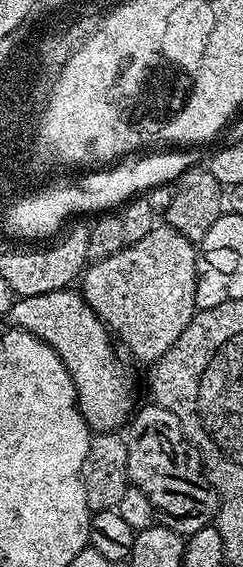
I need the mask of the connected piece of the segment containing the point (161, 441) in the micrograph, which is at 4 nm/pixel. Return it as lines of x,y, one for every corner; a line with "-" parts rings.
156,405
148,406
142,411
140,408
127,427
129,482
151,501
154,512
165,514
162,519
160,516
160,526
170,527
175,533
188,537
216,520
217,492
210,487
203,460
182,433
175,413

